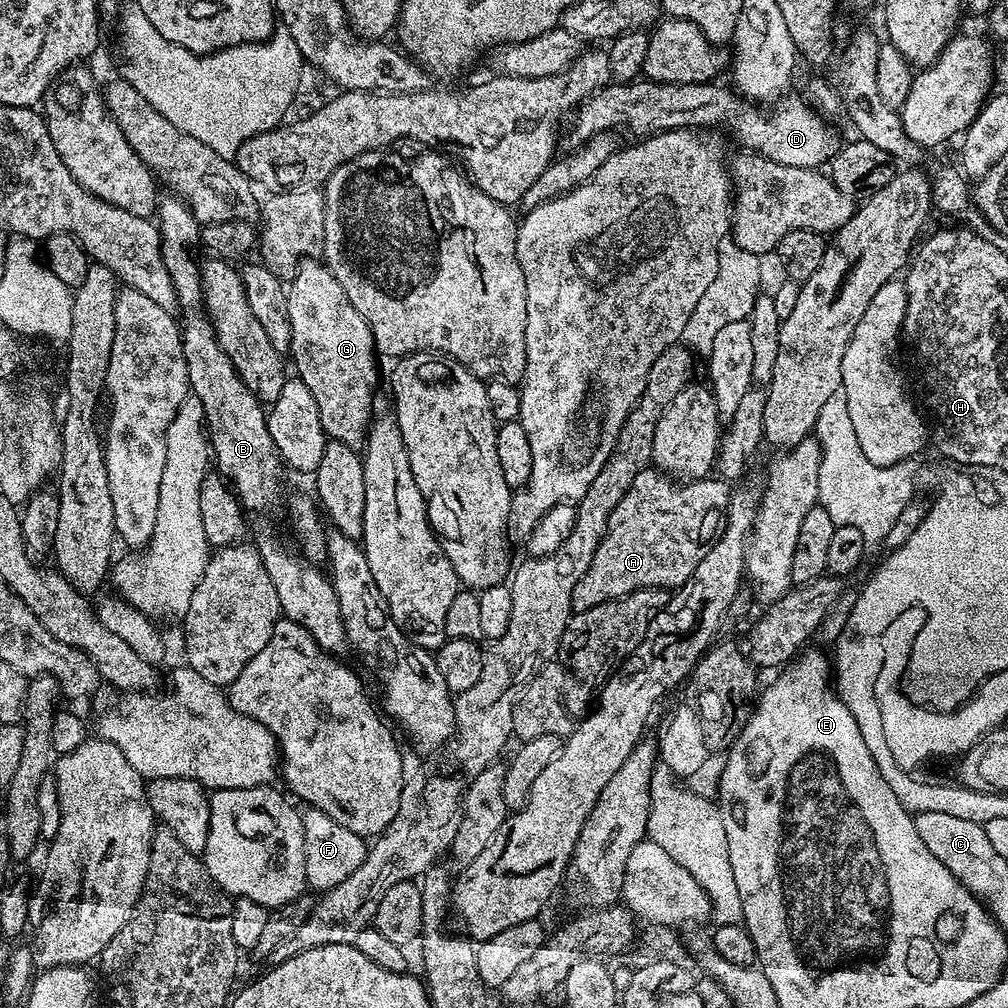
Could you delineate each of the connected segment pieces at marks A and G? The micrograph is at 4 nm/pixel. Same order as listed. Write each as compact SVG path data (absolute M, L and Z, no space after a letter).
M649 466L634 478L630 490L618 502L614 514L608 519L608 529L600 539L598 550L582 578L572 591L573 613L585 612L602 602L620 600L632 592L641 592L644 588L675 590L685 584L698 570L698 562L708 553L708 549L716 543L725 523L728 511L730 488L723 479L705 478L691 481L684 489L674 482L671 475Z
M305 258L295 269L292 284L287 285L288 305L290 306L290 338L292 351L290 359L296 363L295 375L306 382L314 403L318 406L318 418L322 418L324 435L329 441L360 446L365 443L368 434L368 425L374 419L372 412L372 383L376 380L376 360L378 353L376 343L370 334L370 326L354 310L350 298L338 286L338 278L319 259Z

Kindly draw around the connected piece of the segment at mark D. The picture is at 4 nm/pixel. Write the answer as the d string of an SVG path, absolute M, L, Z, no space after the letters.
M647 78L607 84L575 109L572 144L579 146L597 132L612 132L616 128L625 128L636 138L647 138L658 132L676 132L679 128L720 130L724 127L748 147L745 149L757 156L764 156L782 166L814 169L827 165L840 149L842 137L807 99L799 100L788 94L773 107L777 107L773 112L763 112L760 109L763 107L728 88L723 88L720 82L659 84Z

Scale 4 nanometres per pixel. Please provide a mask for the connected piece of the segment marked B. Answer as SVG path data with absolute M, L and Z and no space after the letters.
M175 194L161 199L158 204L158 227L160 229L160 256L164 259L166 270L170 274L170 282L176 291L176 304L184 307L184 320L182 316L182 335L184 338L184 357L186 358L186 370L188 371L188 387L191 395L196 396L204 407L204 423L210 433L210 452L214 457L215 467L220 474L226 477L244 506L245 513L272 512L280 502L280 468L282 461L276 454L276 447L270 438L268 429L268 417L265 405L256 399L256 395L244 385L242 378L236 373L236 367L230 362L226 350L216 337L216 331L202 307L203 288L200 285L201 265L196 264L196 256L192 253L192 247L201 243L202 225L196 221L194 214L188 205Z

